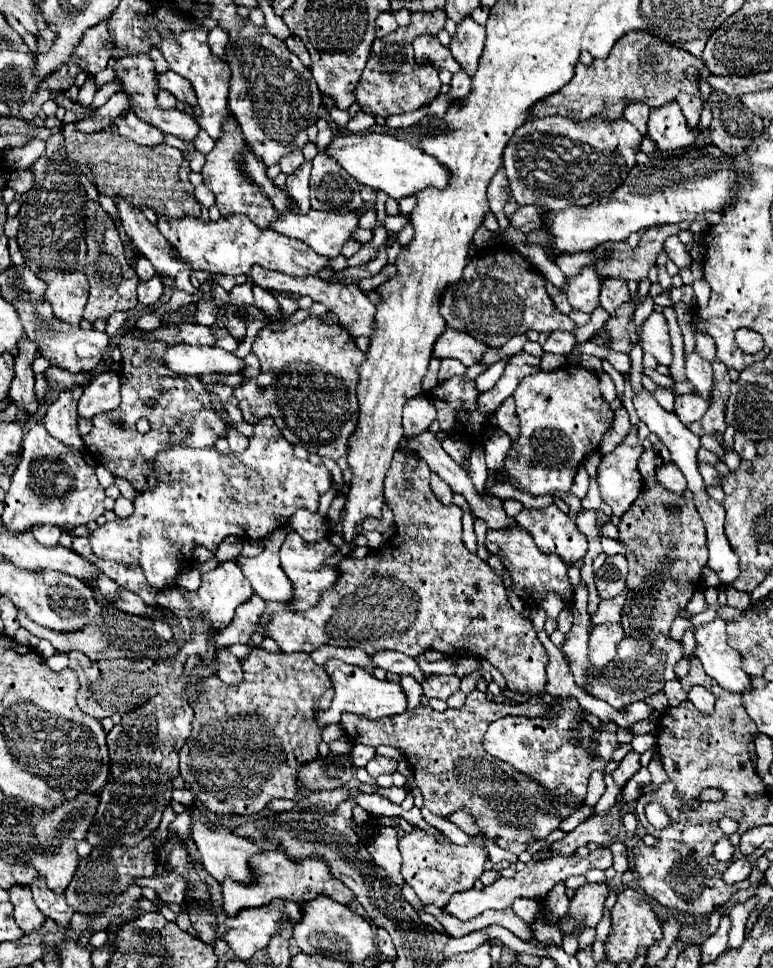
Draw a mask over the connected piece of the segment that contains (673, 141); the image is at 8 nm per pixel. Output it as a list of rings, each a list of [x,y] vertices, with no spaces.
[[[676,102],[652,108],[648,118],[648,136],[660,150],[678,150],[690,146],[698,138],[700,130],[690,130],[686,118]]]

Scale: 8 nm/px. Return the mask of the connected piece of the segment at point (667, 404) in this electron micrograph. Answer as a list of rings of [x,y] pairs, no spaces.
[[[660,388],[660,390],[654,394],[654,398],[658,400],[658,404],[660,404],[666,412],[674,412],[674,394],[672,394],[672,392]]]

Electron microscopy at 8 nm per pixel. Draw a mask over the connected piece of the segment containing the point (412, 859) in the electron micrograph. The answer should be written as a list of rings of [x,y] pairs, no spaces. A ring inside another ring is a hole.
[[[414,826],[412,834],[404,834],[398,842],[398,848],[402,852],[402,876],[404,880],[414,888],[422,904],[434,904],[444,906],[452,894],[470,890],[474,882],[482,876],[484,864],[488,860],[488,854],[484,846],[478,842],[470,842],[466,846],[456,846],[450,840],[438,842],[432,834],[420,830]]]

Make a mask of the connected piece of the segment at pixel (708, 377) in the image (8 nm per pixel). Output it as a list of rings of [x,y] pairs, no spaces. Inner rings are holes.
[[[692,352],[692,354],[684,356],[684,366],[686,366],[688,380],[700,390],[700,394],[710,394],[710,390],[712,390],[712,368],[710,368],[710,362],[700,358],[698,352]]]

